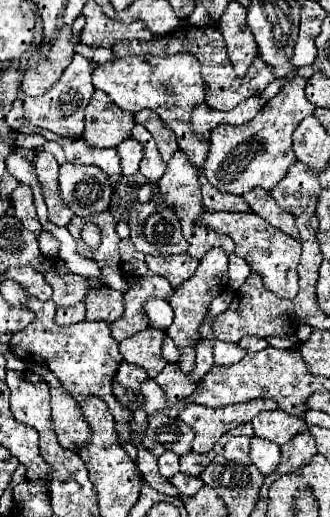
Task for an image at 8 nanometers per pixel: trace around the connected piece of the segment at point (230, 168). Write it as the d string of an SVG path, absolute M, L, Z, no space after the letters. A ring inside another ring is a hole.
M302 76L292 78L272 100L268 100L264 104L264 108L256 114L256 118L252 118L252 122L242 124L242 126L230 126L230 124L220 124L212 130L210 136L210 152L204 160L204 174L208 178L208 182L214 188L220 188L220 192L228 192L228 194L246 194L250 188L264 188L264 190L272 190L288 172L290 164L296 162L294 150L292 150L292 132L296 130L296 126L314 112L314 104L308 102L306 94L304 94L304 86L306 80Z

